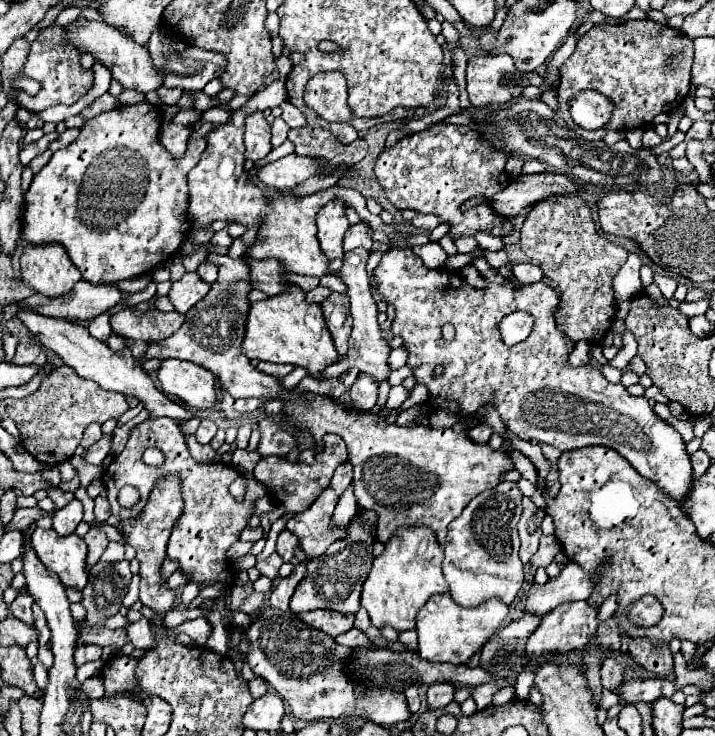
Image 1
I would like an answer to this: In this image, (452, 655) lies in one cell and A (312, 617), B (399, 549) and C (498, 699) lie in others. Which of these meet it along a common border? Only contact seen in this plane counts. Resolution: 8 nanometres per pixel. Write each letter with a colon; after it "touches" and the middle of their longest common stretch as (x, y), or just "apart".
A: apart
B: touches (424, 605)
C: apart

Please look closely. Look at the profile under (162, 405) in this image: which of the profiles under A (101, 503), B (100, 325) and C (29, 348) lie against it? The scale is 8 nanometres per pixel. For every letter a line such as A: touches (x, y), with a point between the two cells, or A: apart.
A: apart
B: touches (94, 337)
C: touches (36, 340)

